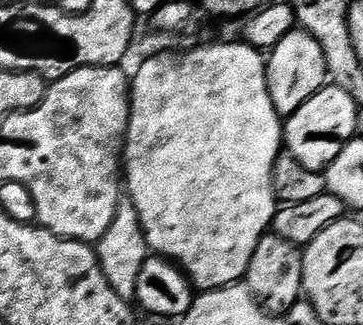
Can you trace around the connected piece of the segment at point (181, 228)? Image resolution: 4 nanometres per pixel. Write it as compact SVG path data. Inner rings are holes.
M237 40L237 42L209 42L206 44L206 46L197 46L194 48L194 50L187 51L186 54L157 54L154 56L154 58L147 59L146 62L138 68L137 75L132 75L131 78L131 97L129 100L129 130L125 133L125 152L123 155L123 182L127 187L127 198L139 216L141 227L145 233L145 243L148 244L150 251L152 251L154 255L176 262L176 264L180 266L186 274L188 274L189 280L193 283L194 287L201 292L207 290L217 290L220 287L236 285L244 279L247 266L251 262L255 248L258 247L258 242L262 236L270 229L273 218L277 212L277 207L279 205L277 199L274 196L273 170L274 162L283 150L283 118L282 115L278 114L277 109L273 106L273 101L269 95L269 89L267 88L267 76L265 75L266 61L266 55L262 53L260 49L257 49L254 46L250 46L248 42L244 40Z

